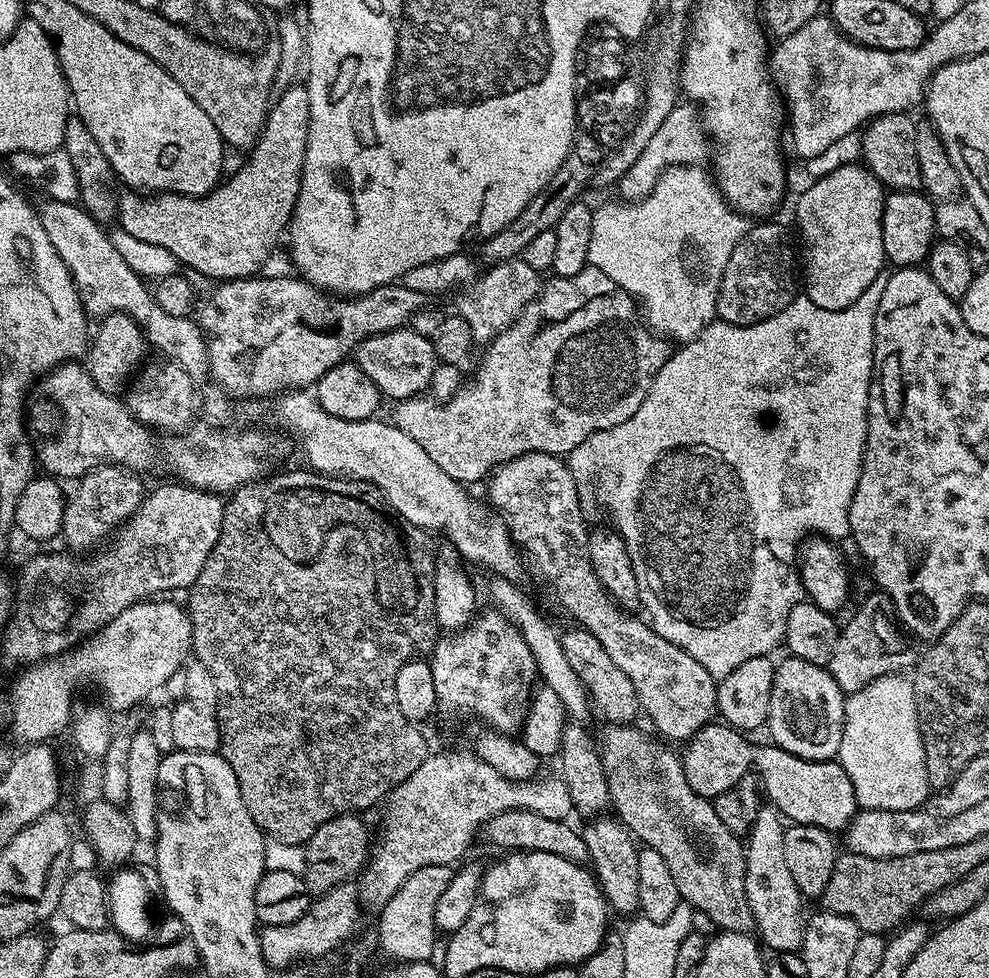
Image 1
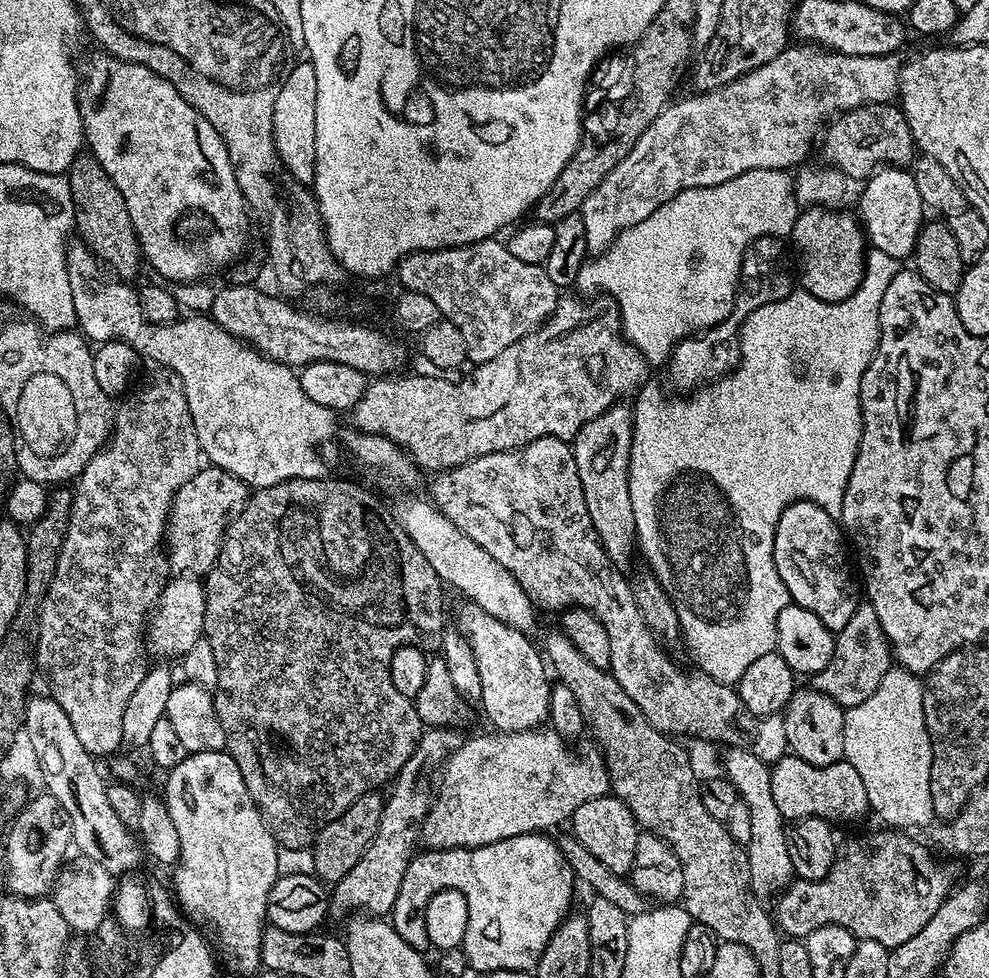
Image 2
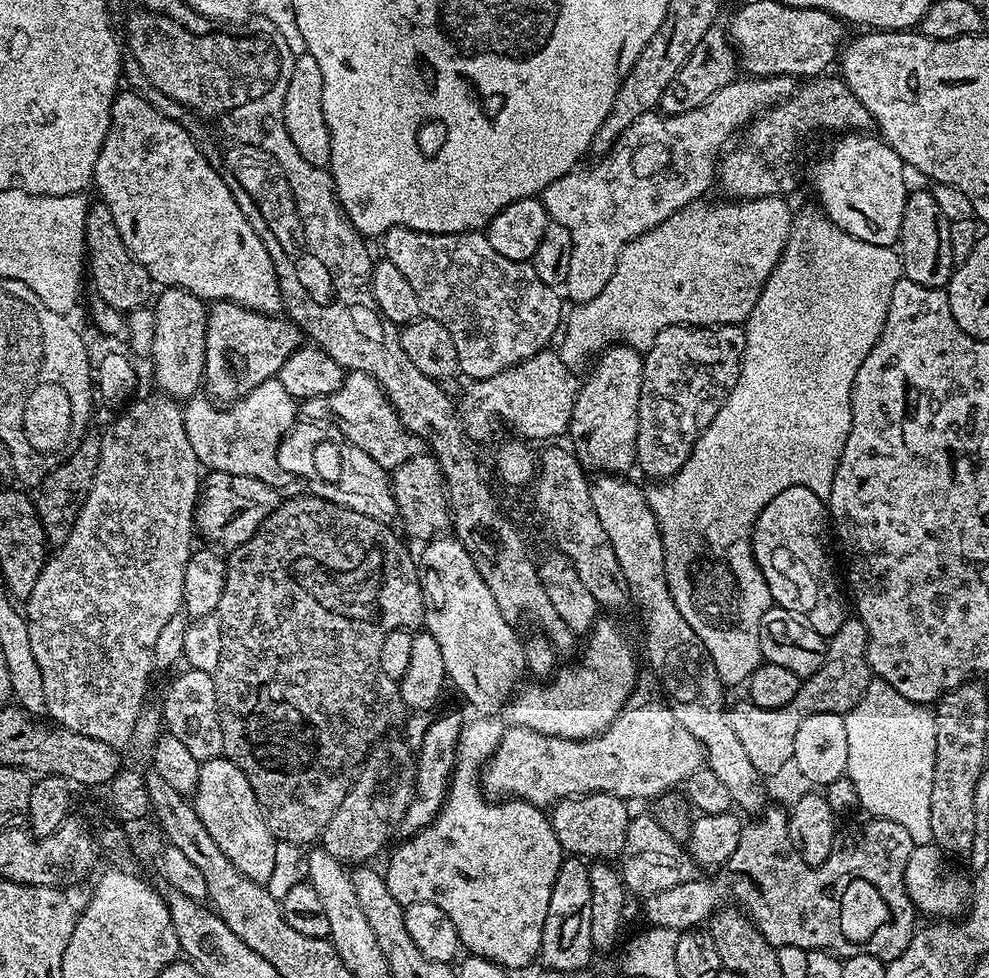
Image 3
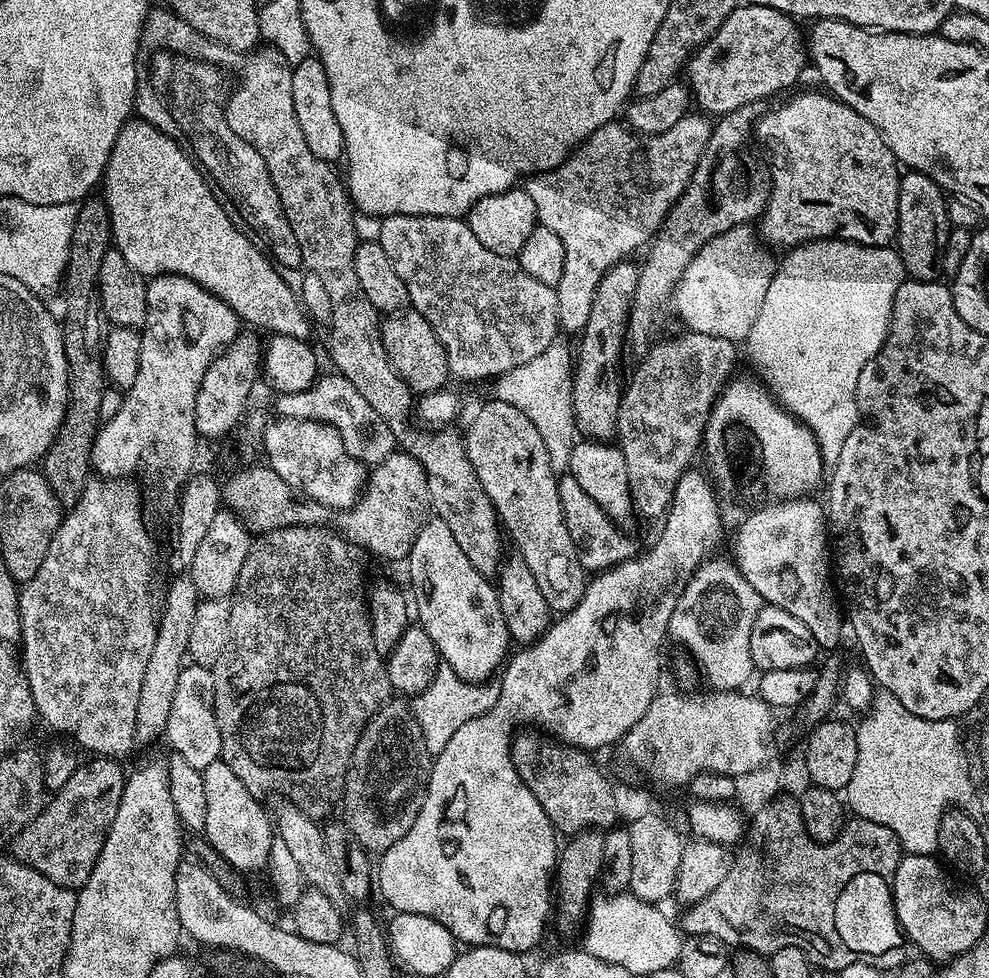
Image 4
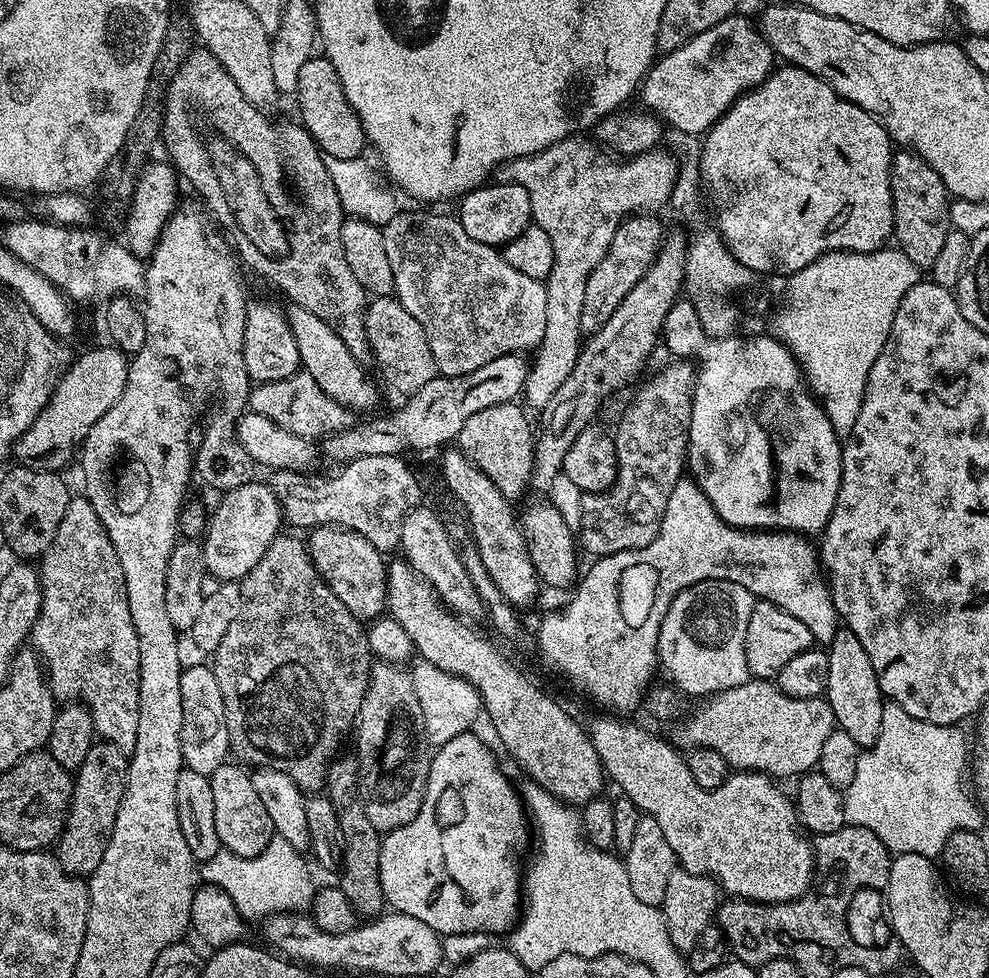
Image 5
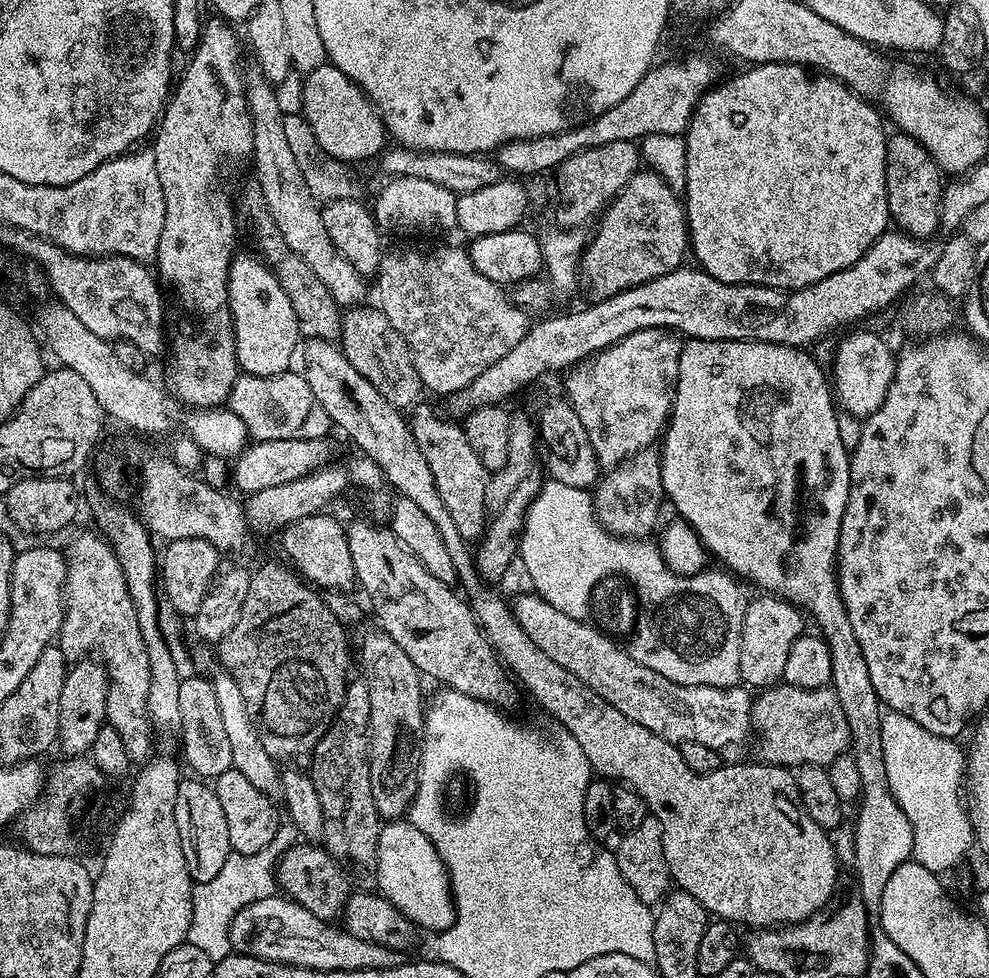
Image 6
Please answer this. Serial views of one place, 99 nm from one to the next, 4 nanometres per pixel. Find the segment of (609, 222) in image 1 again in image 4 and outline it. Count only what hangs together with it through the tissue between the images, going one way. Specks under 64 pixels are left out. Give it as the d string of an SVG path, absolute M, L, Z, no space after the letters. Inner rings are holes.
M741 226L726 230L726 234L718 234L718 238L706 242L690 266L686 266L678 286L672 292L670 304L676 307L687 331L744 342L750 330L754 330L758 310L762 310L762 302L766 302L766 290L770 290L778 260L771 256L773 253L750 229Z

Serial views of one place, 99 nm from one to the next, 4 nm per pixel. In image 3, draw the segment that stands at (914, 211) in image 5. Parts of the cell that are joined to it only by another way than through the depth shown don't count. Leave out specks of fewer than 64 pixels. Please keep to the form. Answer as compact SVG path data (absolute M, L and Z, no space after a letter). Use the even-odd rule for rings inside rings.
M909 191L906 210L900 213L900 239L898 241L900 267L903 279L918 282L918 286L947 289L954 271L950 254L950 222L931 191Z

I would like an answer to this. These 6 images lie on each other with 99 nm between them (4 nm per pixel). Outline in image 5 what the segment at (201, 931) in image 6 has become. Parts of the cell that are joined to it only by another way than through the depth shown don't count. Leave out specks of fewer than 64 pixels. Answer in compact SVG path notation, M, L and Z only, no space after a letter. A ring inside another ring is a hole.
M273 835L266 849L252 859L244 859L228 849L221 848L214 857L203 863L200 876L207 885L226 893L243 919L264 920L282 913L302 914L311 909L318 890L301 856L301 851L294 848L290 842L286 842L281 836Z

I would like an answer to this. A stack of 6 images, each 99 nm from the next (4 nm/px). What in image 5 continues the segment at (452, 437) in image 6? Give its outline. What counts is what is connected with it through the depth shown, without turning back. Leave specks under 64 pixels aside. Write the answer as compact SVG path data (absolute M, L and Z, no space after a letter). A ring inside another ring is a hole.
M459 450L448 451L443 453L445 456L440 460L440 476L468 519L468 528L472 531L472 540L476 543L476 552L484 567L481 568L483 575L491 578L496 589L513 608L523 610L527 604L535 602L536 595L542 591L542 585L534 570L534 562L530 562L523 531L517 519L516 522L514 520L513 501L506 499L490 482L490 478L486 478Z

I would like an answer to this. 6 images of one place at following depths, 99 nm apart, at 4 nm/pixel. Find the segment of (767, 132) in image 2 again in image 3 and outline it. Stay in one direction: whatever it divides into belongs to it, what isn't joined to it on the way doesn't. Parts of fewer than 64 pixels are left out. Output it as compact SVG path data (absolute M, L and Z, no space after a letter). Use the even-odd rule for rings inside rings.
M791 76L737 78L731 84L722 86L718 94L710 94L710 98L694 110L686 110L686 114L665 116L655 111L647 112L616 139L613 148L601 155L597 164L570 171L550 182L542 193L549 221L566 226L566 230L570 230L570 242L574 242L574 251L570 254L570 274L566 274L566 282L562 286L566 296L568 291L569 298L581 305L602 294L610 274L614 274L620 251L634 238L666 222L670 214L682 210L687 204L697 203L703 197L700 195L717 179L718 161L725 151L724 143L767 108L790 98L797 87L797 81Z

